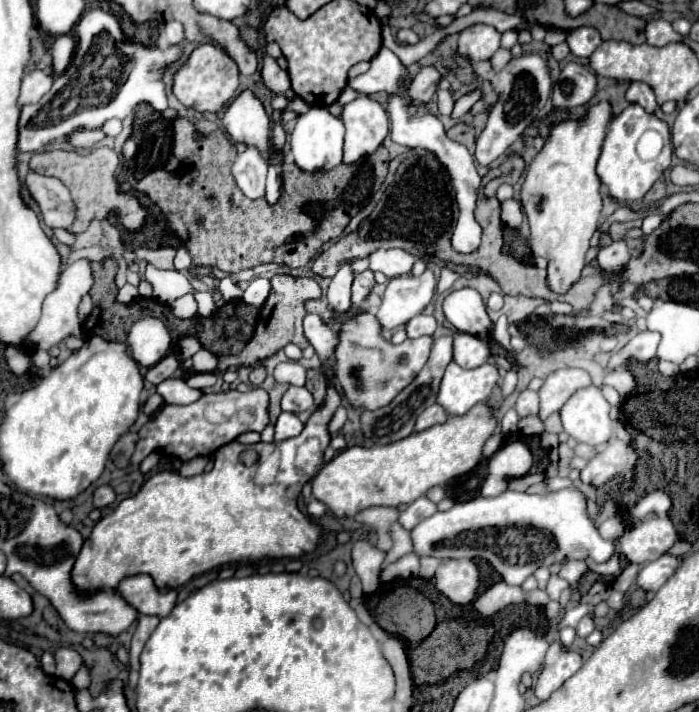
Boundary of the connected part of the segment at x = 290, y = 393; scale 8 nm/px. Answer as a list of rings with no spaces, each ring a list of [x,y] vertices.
[[[290,386],[284,396],[282,396],[282,410],[286,412],[304,412],[304,410],[310,410],[314,406],[314,398],[312,398],[312,392],[306,390],[304,386]]]

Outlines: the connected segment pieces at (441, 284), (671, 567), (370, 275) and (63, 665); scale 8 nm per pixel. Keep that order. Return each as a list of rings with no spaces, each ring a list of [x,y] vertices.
[[[442,267],[437,286],[437,293],[444,294],[449,291],[459,276],[460,275],[454,272],[451,268]]]
[[[664,554],[660,556],[658,560],[646,564],[640,574],[638,574],[638,580],[636,580],[636,586],[644,592],[648,590],[660,590],[662,584],[676,572],[676,568],[680,566],[680,560],[676,556],[670,556],[670,554]]]
[[[364,270],[360,274],[354,276],[354,284],[352,284],[352,302],[356,306],[360,306],[364,302],[364,298],[370,294],[372,286],[374,286],[374,272],[372,270]]]
[[[56,648],[54,658],[56,658],[56,674],[66,680],[72,680],[72,676],[82,666],[82,656],[72,648]]]

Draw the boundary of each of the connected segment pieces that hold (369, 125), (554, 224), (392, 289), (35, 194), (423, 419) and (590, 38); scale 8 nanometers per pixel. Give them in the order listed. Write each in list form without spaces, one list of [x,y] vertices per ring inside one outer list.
[[[356,96],[352,102],[344,104],[340,118],[346,126],[346,164],[352,164],[362,156],[372,154],[382,144],[390,128],[384,106],[368,96]]]
[[[594,102],[582,120],[564,120],[552,126],[542,150],[532,158],[520,190],[520,204],[530,222],[530,248],[534,256],[548,260],[548,286],[566,292],[584,268],[588,242],[598,228],[602,180],[596,174],[602,142],[612,120],[610,102]]]
[[[432,270],[422,276],[396,276],[388,282],[382,296],[382,304],[376,312],[382,328],[404,326],[404,322],[422,314],[432,302],[436,290],[436,278]]]
[[[28,172],[26,186],[30,196],[36,200],[46,226],[68,228],[72,224],[72,198],[68,188],[58,178]]]
[[[432,404],[430,408],[426,408],[426,410],[418,416],[414,430],[416,430],[416,432],[422,432],[422,430],[426,430],[426,428],[432,428],[434,424],[444,424],[446,420],[448,420],[448,416],[446,416],[444,408],[438,406],[438,404]]]
[[[576,28],[576,30],[568,32],[566,42],[574,56],[588,58],[600,46],[602,38],[600,38],[600,32],[594,28]]]

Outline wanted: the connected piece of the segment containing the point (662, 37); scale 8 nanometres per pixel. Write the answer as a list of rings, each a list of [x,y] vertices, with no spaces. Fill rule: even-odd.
[[[662,18],[650,20],[646,24],[646,42],[650,46],[666,46],[670,42],[680,42],[680,40],[682,40],[682,36],[678,32],[674,32],[670,22],[666,22]]]

